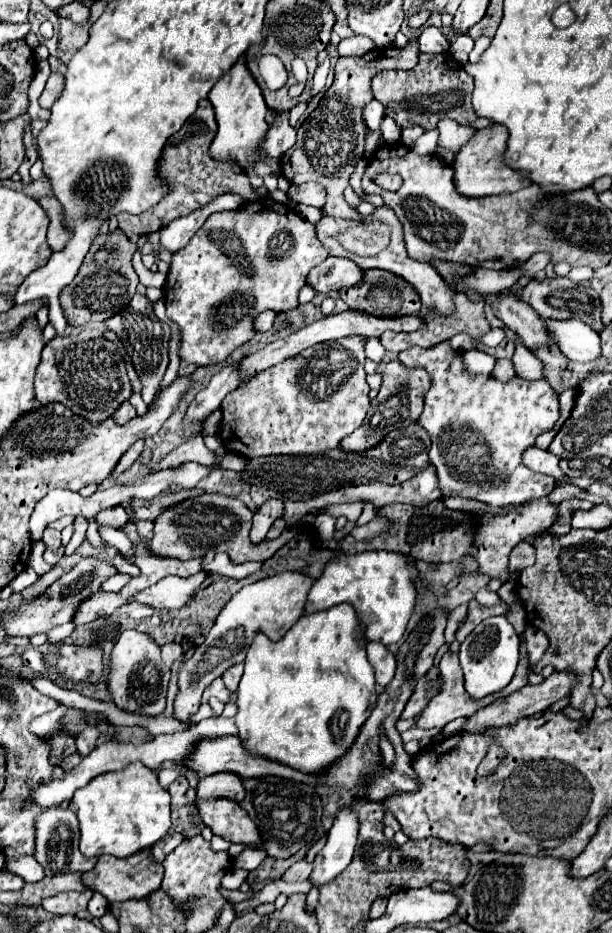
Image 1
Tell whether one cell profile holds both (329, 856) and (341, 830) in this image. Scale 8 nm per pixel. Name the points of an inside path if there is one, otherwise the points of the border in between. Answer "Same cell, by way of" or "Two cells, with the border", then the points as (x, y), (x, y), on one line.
Same cell, by way of (337, 843)

